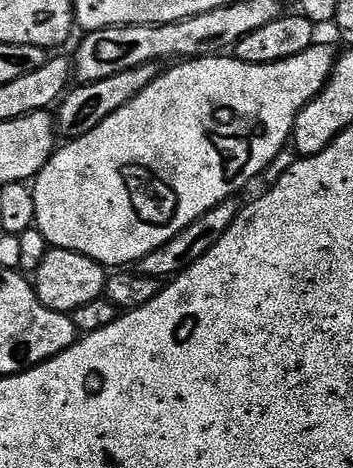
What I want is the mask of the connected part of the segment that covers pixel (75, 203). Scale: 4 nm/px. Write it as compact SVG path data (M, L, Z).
M315 44L309 46L304 52L300 52L300 56L292 56L288 60L276 64L244 64L233 56L207 56L182 60L174 64L178 66L172 67L171 70L163 69L157 80L148 84L148 88L144 88L144 92L140 92L140 96L128 100L128 104L124 104L124 108L112 112L112 116L108 116L108 120L104 120L104 124L96 124L96 128L92 128L92 132L79 138L69 139L62 144L66 146L59 145L55 149L48 164L32 182L36 200L35 227L50 241L51 247L83 254L107 268L126 268L129 267L126 266L129 262L130 265L137 264L141 258L148 256L148 252L168 244L168 240L172 240L176 236L176 232L184 232L184 228L188 228L188 224L200 220L200 216L204 216L204 212L216 208L216 204L241 195L241 190L253 178L260 177L277 160L278 153L291 141L298 113L326 87L326 81L329 80L330 73L334 71L335 61L336 50L330 46Z

